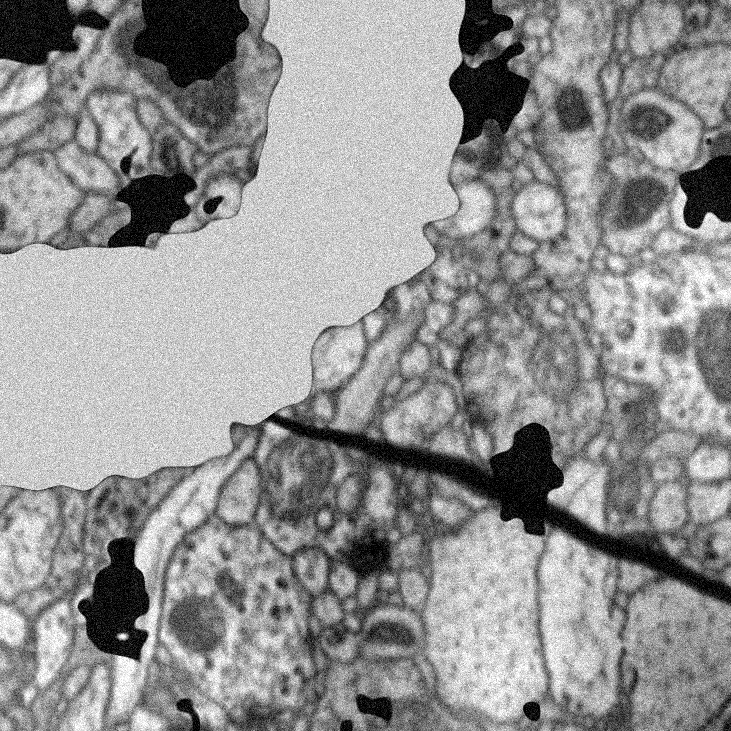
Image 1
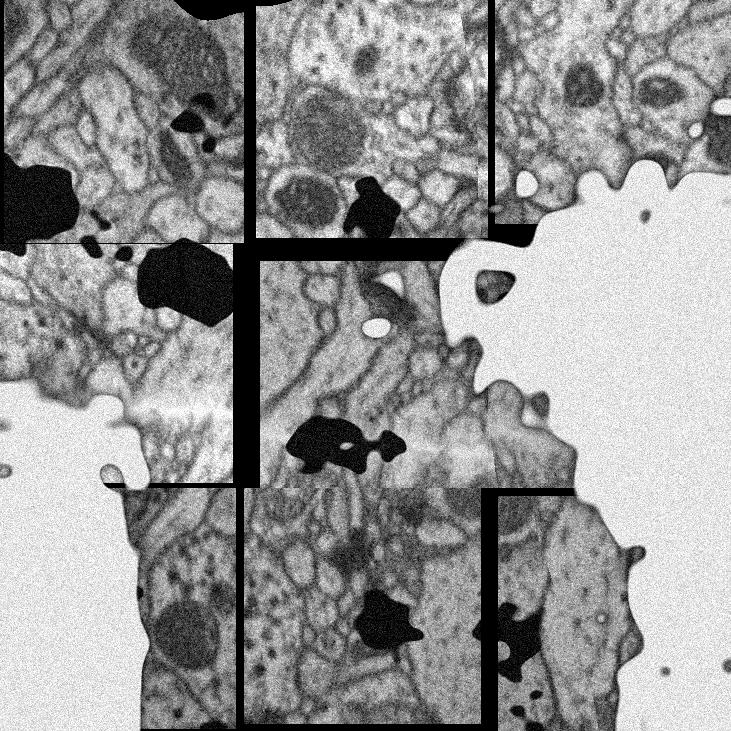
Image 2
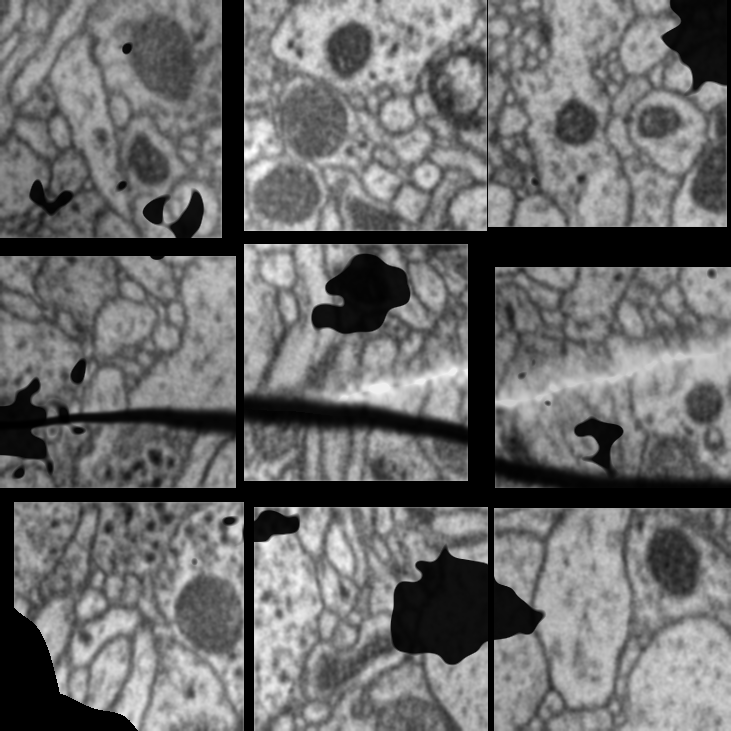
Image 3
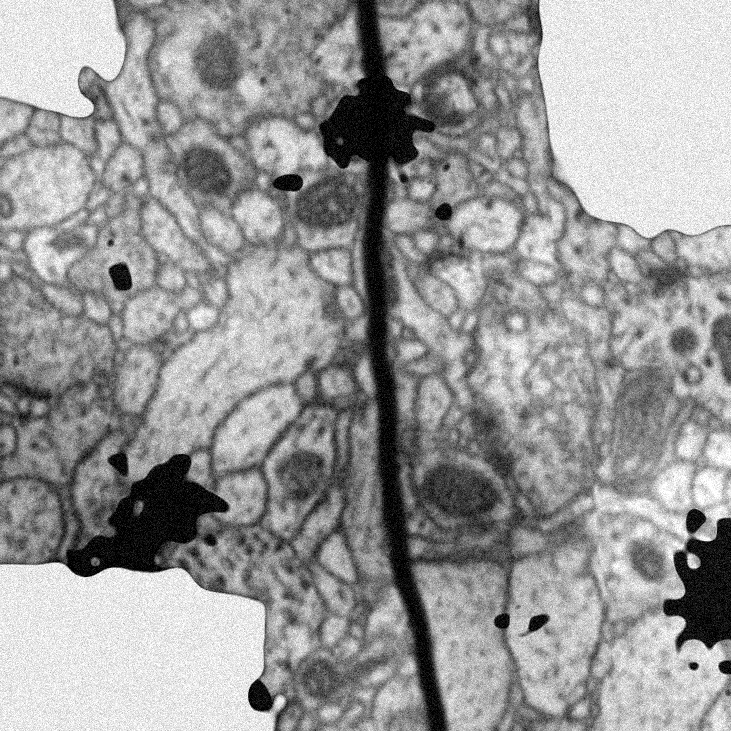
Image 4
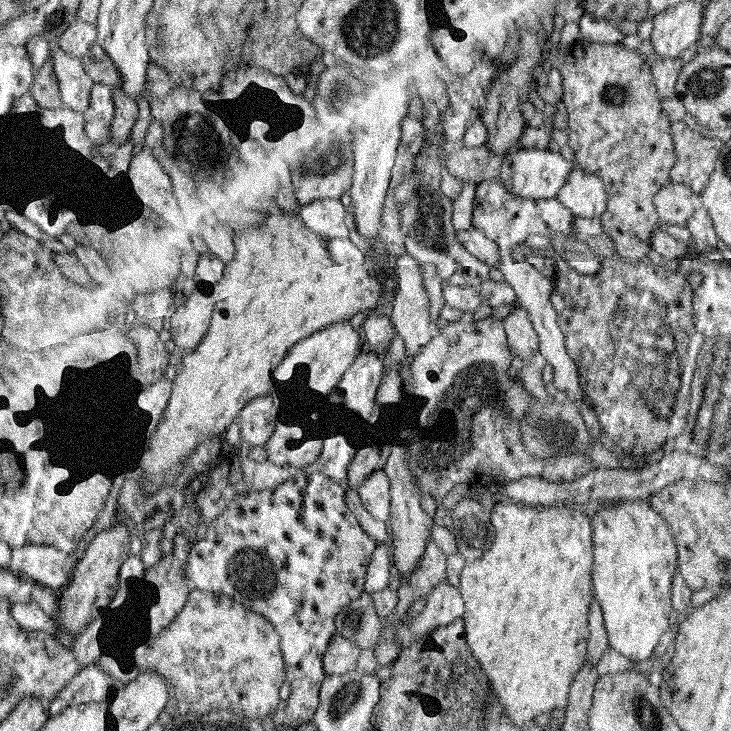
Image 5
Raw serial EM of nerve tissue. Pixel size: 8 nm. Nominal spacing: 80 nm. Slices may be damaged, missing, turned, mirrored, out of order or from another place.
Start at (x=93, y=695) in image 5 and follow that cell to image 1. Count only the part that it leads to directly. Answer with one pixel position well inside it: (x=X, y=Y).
(x=54, y=628)

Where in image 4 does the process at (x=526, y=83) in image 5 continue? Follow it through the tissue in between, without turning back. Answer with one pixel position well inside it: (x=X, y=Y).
(x=455, y=184)

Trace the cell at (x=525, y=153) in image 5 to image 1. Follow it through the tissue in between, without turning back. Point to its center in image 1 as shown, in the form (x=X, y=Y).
(x=464, y=210)

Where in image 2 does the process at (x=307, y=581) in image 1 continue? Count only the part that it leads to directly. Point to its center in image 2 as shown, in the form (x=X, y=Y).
(x=298, y=559)

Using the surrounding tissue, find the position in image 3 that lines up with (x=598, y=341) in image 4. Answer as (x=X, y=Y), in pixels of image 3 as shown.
(x=624, y=399)

